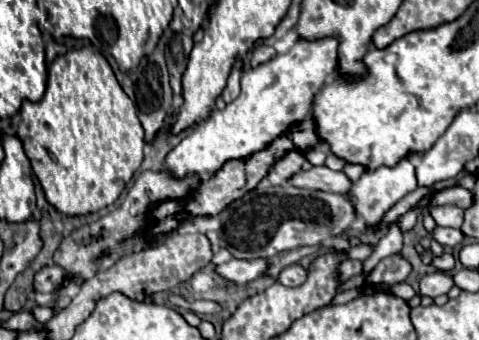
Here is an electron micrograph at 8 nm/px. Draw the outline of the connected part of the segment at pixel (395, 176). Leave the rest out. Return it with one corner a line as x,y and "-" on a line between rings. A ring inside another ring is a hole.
404,158
400,164
396,164
394,168
388,168
388,166
382,166
374,172
366,172
362,174
362,178
350,188
348,196
354,198
354,210
360,218
364,218
366,222
366,228
376,228
384,214
396,204
400,202
406,194
410,194
412,190
416,190
416,176
414,176
414,166
408,158

